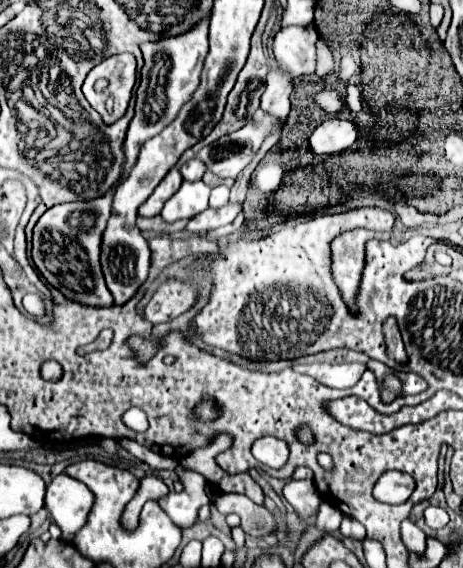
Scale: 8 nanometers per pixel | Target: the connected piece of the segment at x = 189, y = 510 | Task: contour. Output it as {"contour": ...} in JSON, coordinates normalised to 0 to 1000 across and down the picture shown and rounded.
{"contour":[[[400,820],[378,824],[387,845],[395,849],[395,866],[387,870],[361,870],[339,880],[348,898],[387,926],[387,930],[408,930],[425,919],[425,901],[438,887],[451,887],[451,873],[443,866],[443,842],[408,827]]]}

